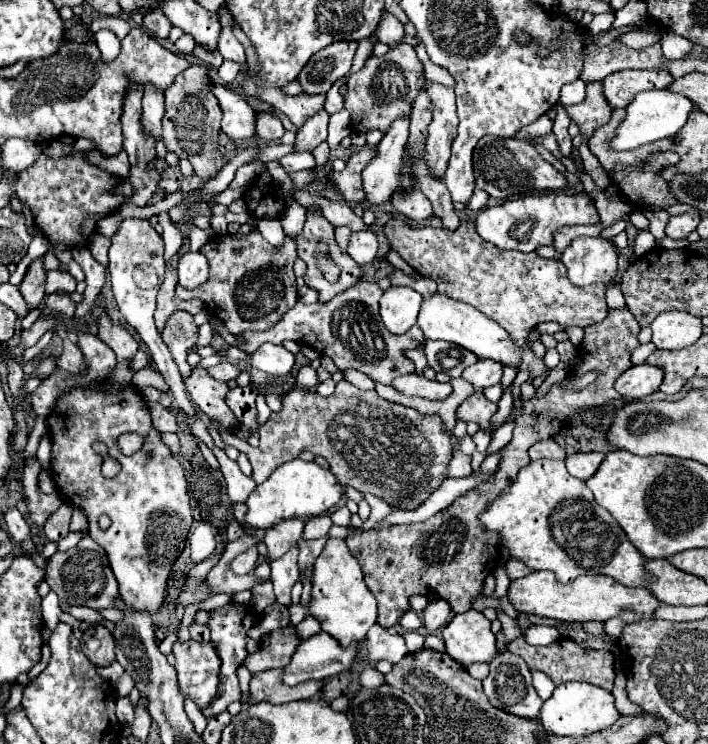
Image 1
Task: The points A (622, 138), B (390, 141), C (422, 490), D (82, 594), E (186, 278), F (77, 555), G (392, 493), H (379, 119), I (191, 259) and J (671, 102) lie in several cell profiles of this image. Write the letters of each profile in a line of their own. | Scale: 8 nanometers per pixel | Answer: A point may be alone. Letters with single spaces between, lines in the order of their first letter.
A J
B
C G
D F
E I
H

